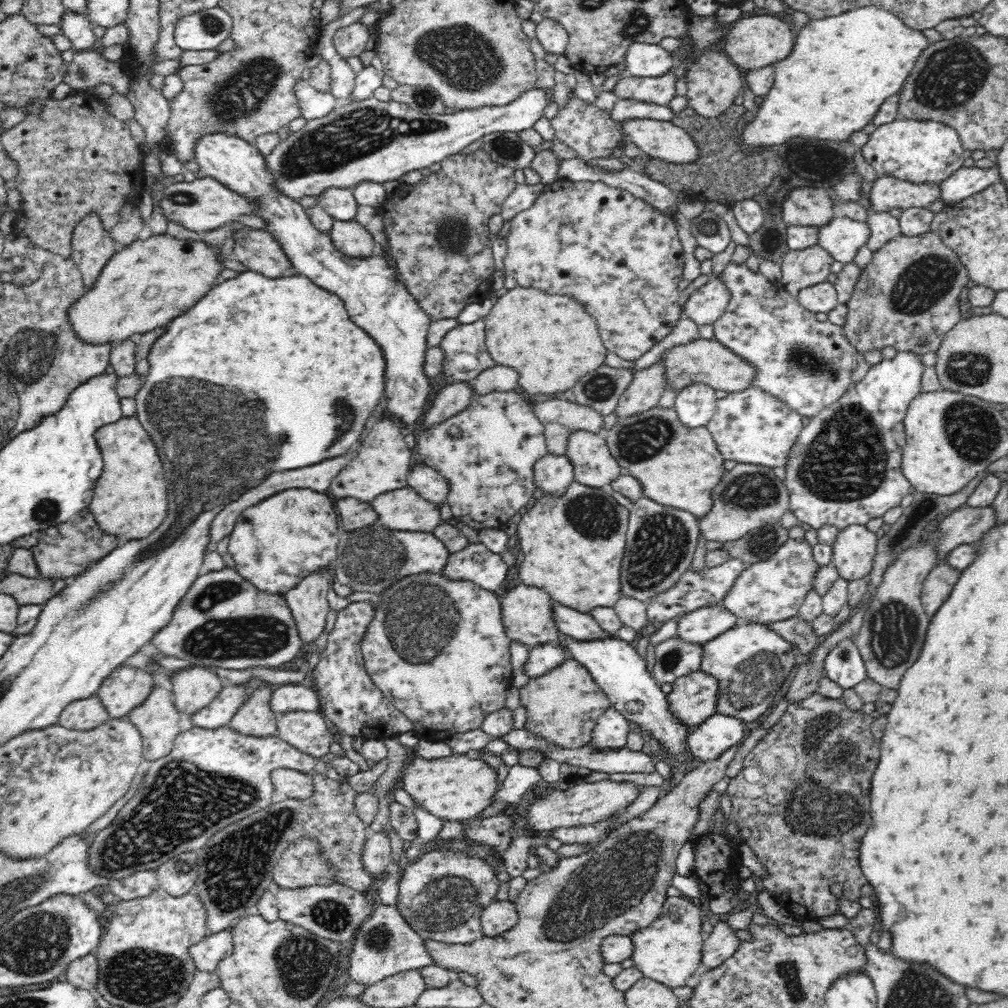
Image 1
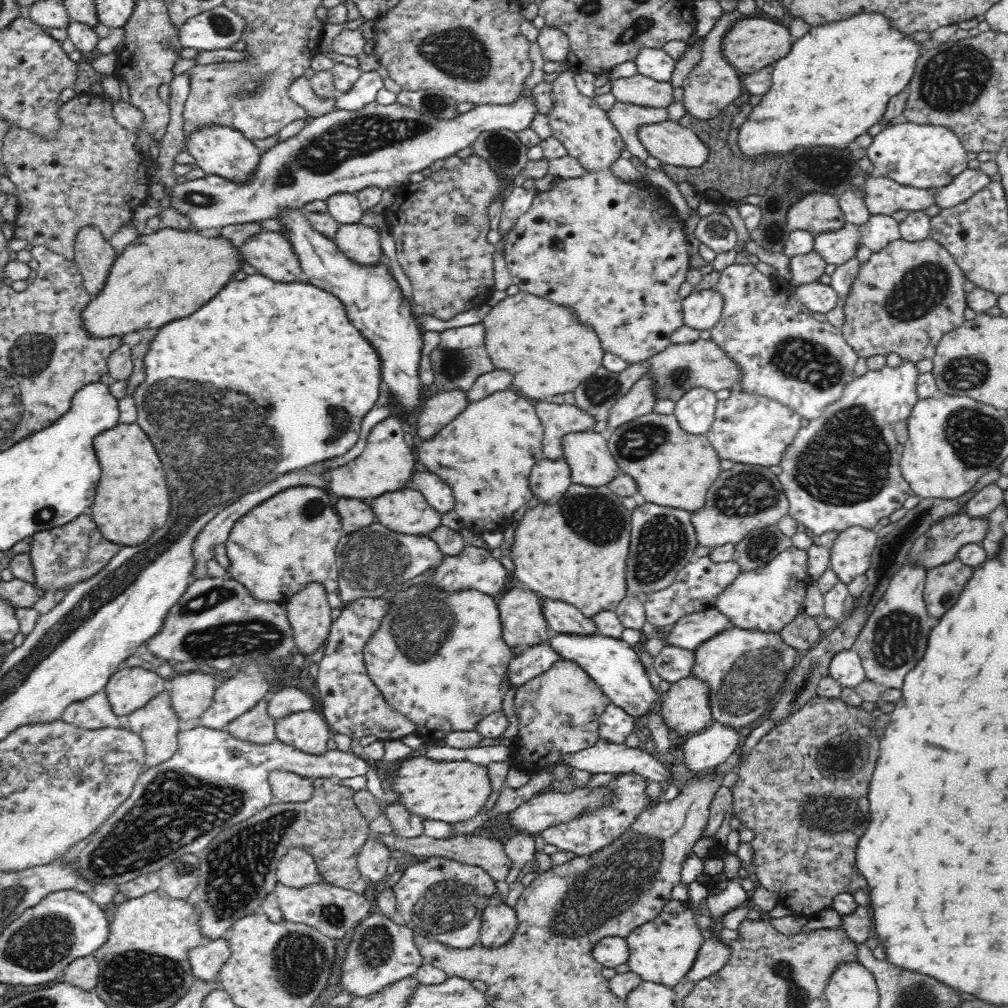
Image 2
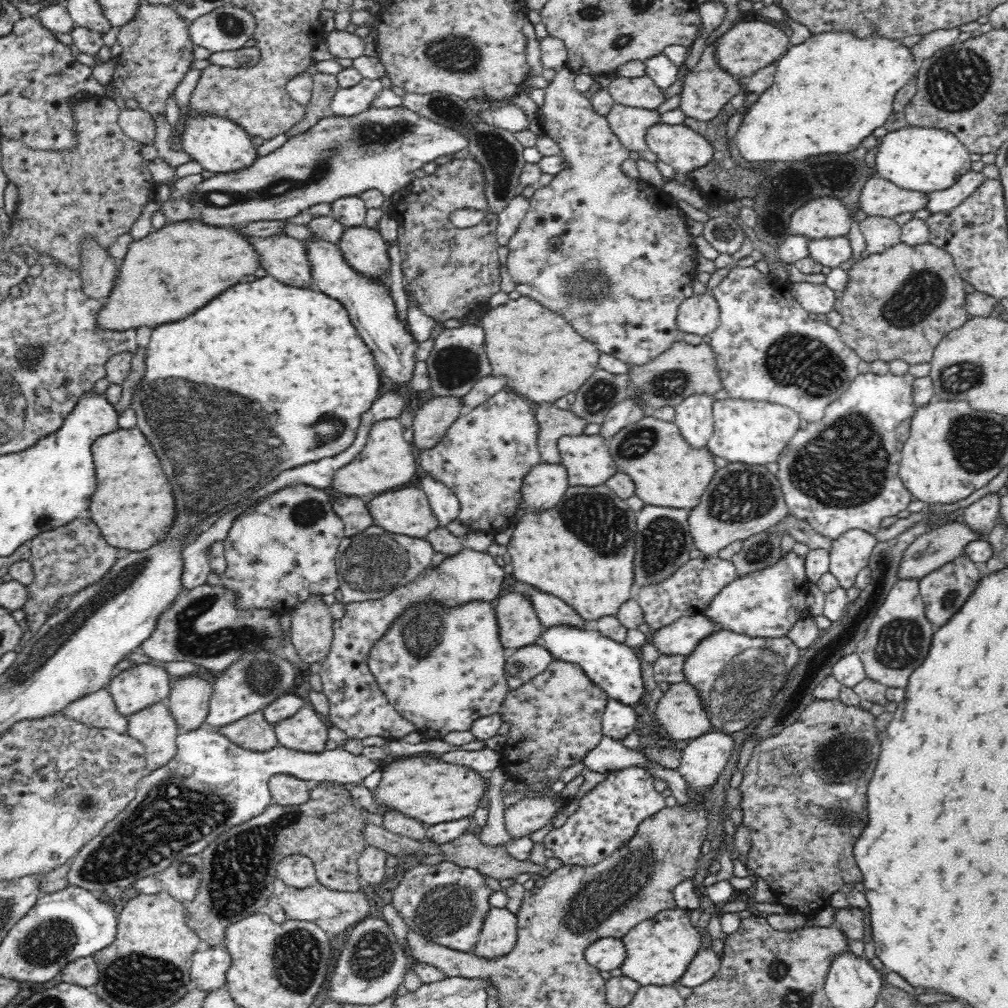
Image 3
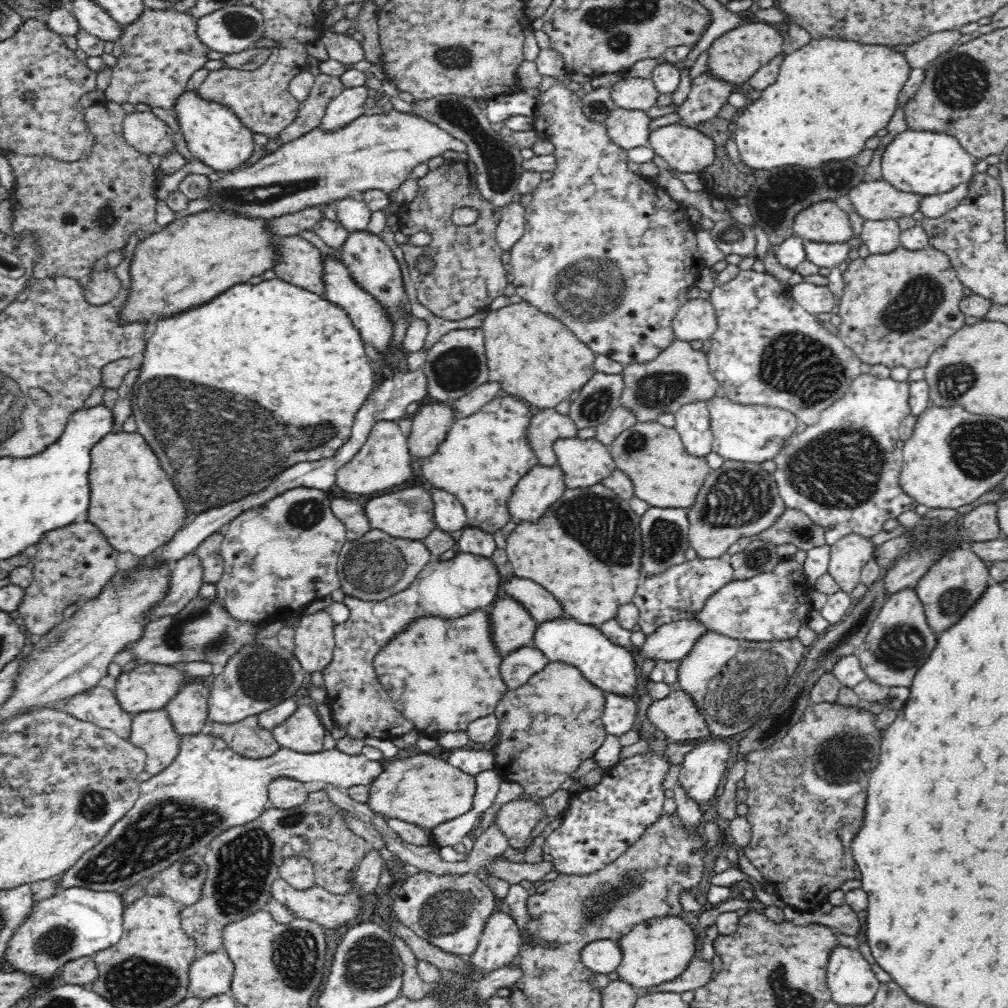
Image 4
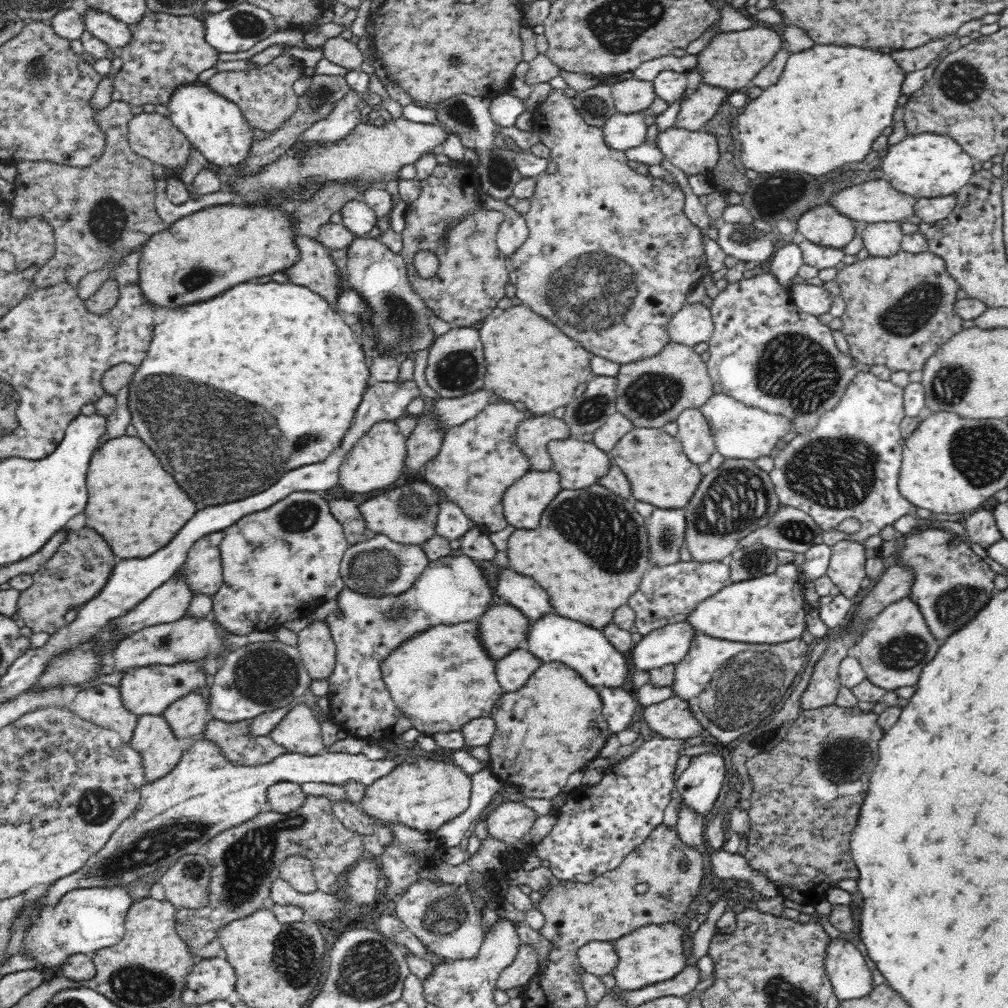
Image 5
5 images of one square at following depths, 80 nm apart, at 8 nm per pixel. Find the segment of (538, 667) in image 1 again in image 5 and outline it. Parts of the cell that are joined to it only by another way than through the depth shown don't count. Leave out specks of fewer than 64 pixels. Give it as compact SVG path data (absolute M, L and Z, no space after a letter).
M518 648L508 656L497 660L495 676L503 693L516 692L530 679L531 674L542 664L528 649Z

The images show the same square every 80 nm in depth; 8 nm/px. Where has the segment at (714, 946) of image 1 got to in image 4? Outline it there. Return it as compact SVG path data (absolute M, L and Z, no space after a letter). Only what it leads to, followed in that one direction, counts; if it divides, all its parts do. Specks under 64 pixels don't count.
M696 958L691 960L686 970L678 978L655 987L641 989L638 994L640 997L654 991L682 994L683 992L688 992L688 990L696 990L696 988L703 987L707 982L711 981L710 978L712 978L712 967L703 959Z

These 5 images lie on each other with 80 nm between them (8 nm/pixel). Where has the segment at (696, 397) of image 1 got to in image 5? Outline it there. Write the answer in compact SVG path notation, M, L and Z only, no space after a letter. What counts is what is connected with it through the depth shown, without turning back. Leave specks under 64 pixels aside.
M700 409L683 410L677 420L677 437L682 443L684 454L696 465L706 464L717 451L706 417Z

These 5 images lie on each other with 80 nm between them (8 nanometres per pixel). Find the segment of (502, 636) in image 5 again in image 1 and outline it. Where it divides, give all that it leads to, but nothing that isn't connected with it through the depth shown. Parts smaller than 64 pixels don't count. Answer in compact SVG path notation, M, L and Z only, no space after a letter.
M524 584L512 588L502 598L501 612L503 615L504 632L508 639L531 647L544 643L557 644L564 637L553 622L553 603L550 596L542 588L528 587Z

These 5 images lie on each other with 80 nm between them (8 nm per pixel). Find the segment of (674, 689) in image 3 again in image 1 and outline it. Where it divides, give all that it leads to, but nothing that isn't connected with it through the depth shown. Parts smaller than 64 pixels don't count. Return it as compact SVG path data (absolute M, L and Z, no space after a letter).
M698 670L677 679L672 685L672 692L666 697L668 709L689 731L716 713L719 685L709 674Z

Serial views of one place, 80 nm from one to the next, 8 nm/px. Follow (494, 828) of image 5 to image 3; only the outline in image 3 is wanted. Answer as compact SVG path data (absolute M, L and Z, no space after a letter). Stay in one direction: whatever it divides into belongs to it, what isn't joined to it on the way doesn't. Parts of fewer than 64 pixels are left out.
M524 797L516 804L504 806L505 830L512 839L534 834L552 821L563 806L552 797Z

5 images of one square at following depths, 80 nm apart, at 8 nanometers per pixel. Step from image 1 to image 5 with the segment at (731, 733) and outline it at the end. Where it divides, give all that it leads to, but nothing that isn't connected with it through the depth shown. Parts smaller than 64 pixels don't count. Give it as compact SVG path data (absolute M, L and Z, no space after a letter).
M696 755L676 780L682 804L692 809L692 813L696 811L702 817L708 816L718 800L726 774L723 755Z

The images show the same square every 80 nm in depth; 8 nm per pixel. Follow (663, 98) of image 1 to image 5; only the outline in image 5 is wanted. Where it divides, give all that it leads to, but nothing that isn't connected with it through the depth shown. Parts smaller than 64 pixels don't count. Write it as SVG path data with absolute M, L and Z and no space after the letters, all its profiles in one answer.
M636 77L610 84L610 88L617 113L641 113L657 100L652 82Z

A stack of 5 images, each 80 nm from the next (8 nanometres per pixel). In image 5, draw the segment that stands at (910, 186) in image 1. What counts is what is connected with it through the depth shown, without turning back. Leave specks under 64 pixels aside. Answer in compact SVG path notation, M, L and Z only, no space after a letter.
M885 178L870 180L857 184L832 194L829 203L839 214L852 219L853 221L863 220L867 224L874 224L884 221L902 222L912 217L917 199L897 191Z

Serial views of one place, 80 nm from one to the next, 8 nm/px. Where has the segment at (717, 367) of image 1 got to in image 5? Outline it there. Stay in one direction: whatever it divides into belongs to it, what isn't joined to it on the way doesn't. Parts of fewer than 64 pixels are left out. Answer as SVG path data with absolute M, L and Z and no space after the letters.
M672 342L654 356L619 365L615 377L616 410L632 423L633 428L662 429L669 422L676 422L683 410L698 409L714 394L712 389L714 380L710 377L707 363L702 361L700 354L688 346Z

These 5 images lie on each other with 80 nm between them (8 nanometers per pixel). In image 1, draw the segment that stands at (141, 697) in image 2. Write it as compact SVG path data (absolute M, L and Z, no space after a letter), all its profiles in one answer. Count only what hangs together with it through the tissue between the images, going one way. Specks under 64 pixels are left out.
M124 664L115 668L107 676L107 679L100 686L97 696L100 697L102 704L104 704L106 710L110 713L111 718L122 719L127 718L129 712L139 707L152 694L152 690L158 687L151 673L132 665Z

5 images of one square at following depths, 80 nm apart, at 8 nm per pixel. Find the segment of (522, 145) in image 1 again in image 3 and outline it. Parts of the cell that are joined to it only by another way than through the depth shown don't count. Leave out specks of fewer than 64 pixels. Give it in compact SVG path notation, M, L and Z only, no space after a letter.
M442 92L434 94L406 94L403 98L403 107L412 110L415 114L461 132L467 139L470 156L476 159L484 175L484 196L487 199L490 211L499 214L510 202L518 196L520 188L519 176L523 166L527 163L522 155L524 148L515 138L515 134L494 125L486 124L481 120L481 114L473 112L468 101L458 96L446 95Z

